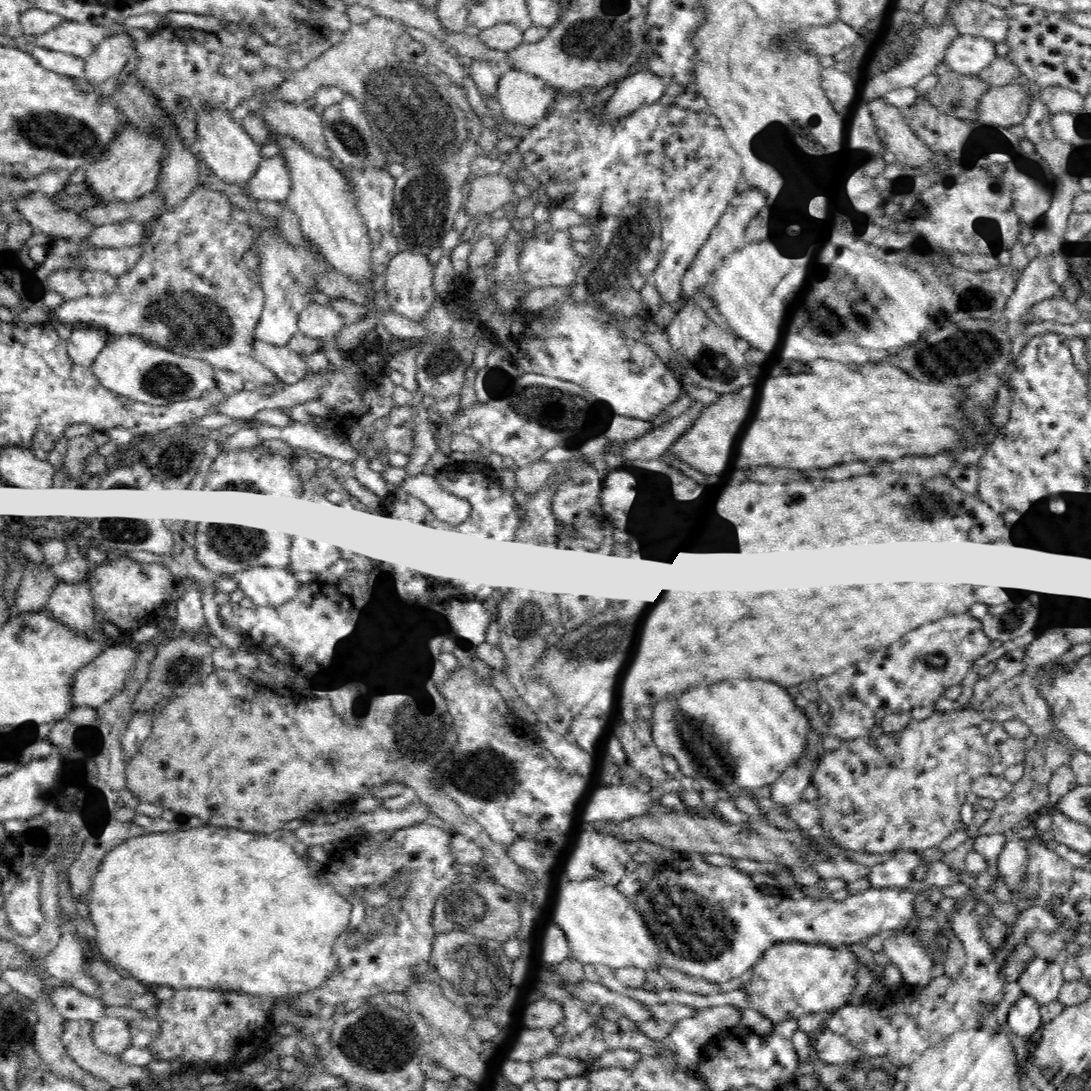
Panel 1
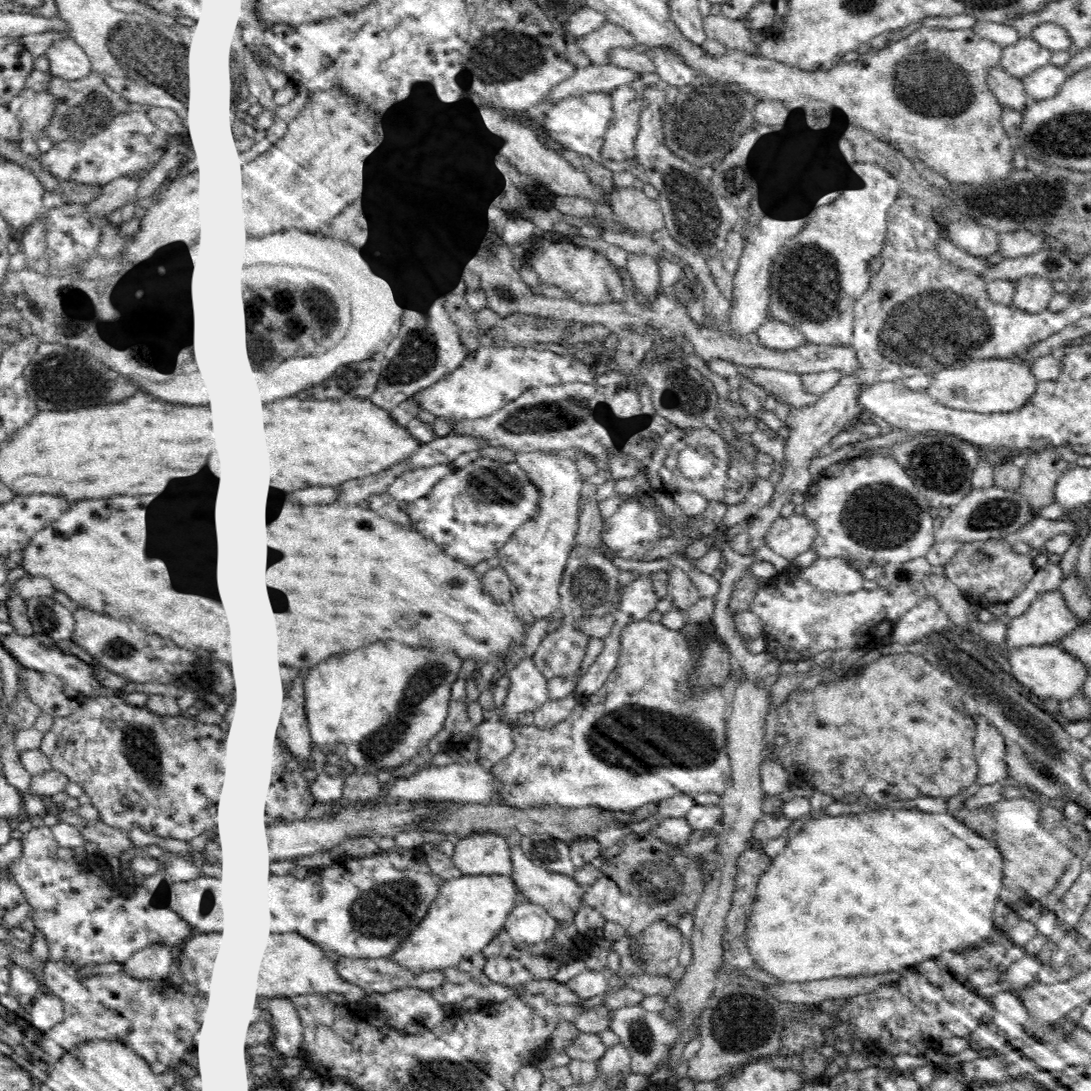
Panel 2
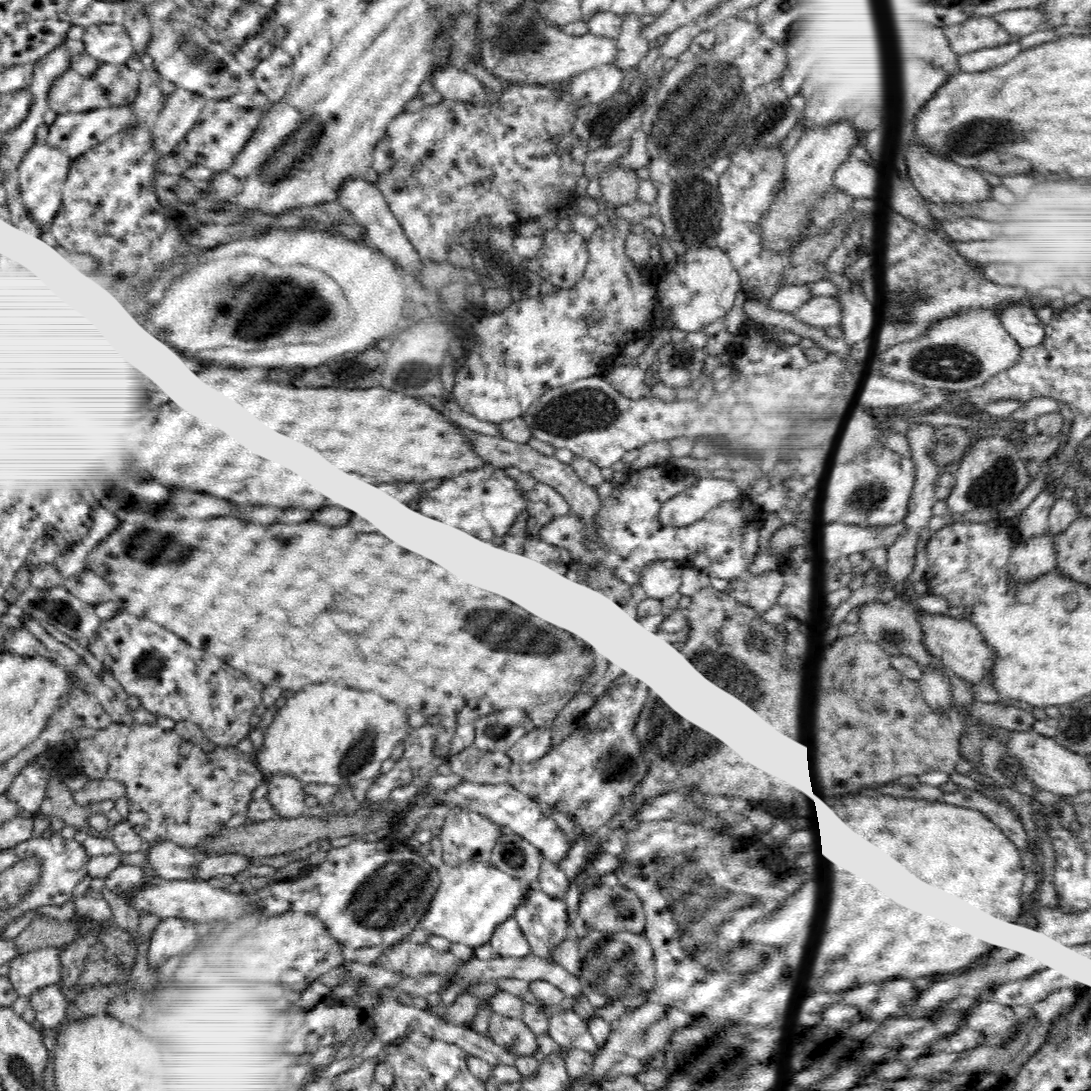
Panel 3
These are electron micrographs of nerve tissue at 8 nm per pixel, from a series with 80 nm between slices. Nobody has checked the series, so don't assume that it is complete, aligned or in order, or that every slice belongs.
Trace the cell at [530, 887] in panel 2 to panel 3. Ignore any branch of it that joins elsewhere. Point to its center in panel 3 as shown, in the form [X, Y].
[543, 922]

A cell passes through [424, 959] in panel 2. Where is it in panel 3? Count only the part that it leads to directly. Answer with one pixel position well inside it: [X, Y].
[476, 896]

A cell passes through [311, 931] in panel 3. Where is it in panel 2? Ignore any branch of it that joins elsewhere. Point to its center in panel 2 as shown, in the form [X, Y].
[266, 965]

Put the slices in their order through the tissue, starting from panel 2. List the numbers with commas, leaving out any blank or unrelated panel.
2, 1, 3

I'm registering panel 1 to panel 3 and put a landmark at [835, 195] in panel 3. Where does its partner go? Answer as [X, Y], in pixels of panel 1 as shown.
[285, 199]

